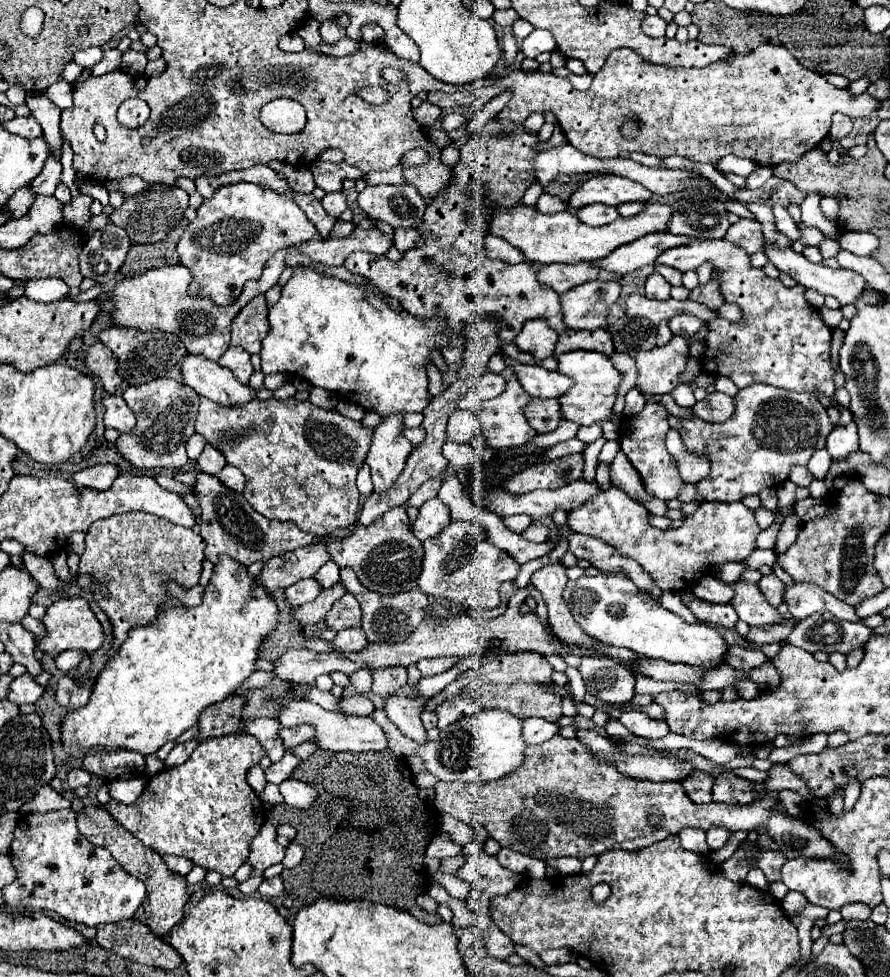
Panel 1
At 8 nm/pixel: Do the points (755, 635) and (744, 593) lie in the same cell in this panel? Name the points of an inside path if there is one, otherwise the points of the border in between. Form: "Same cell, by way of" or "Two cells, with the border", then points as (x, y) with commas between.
Two cells, with the border (751, 627), (766, 626), (778, 623), (794, 625)

